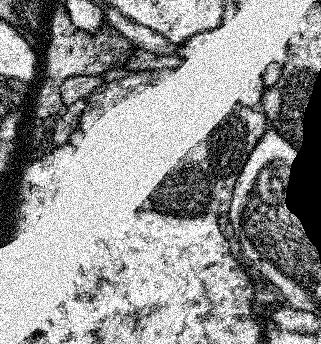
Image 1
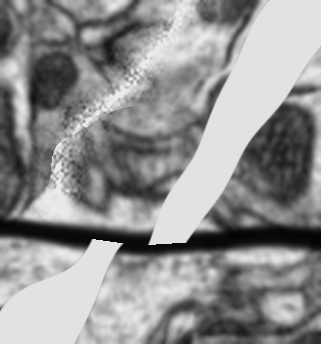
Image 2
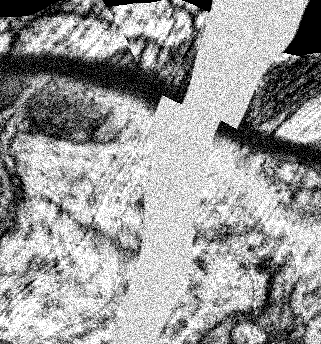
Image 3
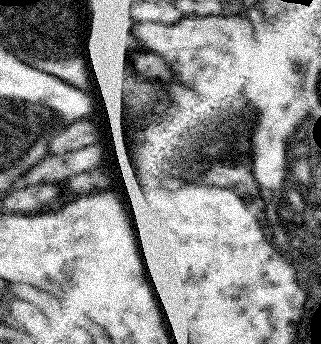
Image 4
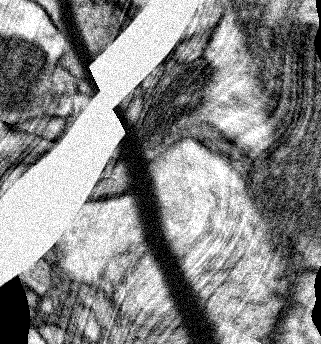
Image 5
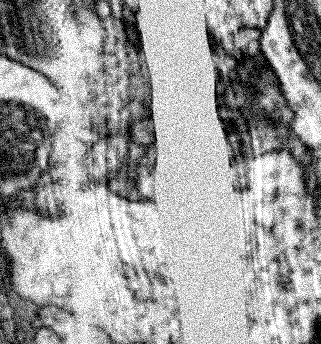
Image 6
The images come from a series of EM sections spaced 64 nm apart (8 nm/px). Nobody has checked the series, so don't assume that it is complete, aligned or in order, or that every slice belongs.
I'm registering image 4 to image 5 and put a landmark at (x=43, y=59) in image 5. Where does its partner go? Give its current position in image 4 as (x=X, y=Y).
(x=55, y=120)

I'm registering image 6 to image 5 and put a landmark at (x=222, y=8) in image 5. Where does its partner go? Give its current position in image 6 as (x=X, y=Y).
(x=273, y=1)

